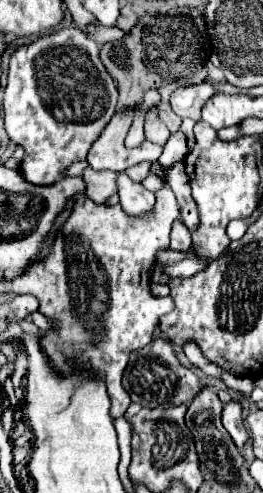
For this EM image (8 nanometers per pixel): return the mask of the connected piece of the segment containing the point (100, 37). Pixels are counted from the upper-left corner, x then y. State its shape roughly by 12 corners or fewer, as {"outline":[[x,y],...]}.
{"outline":[[88,24],[86,34],[99,46],[122,40],[116,26]]}

